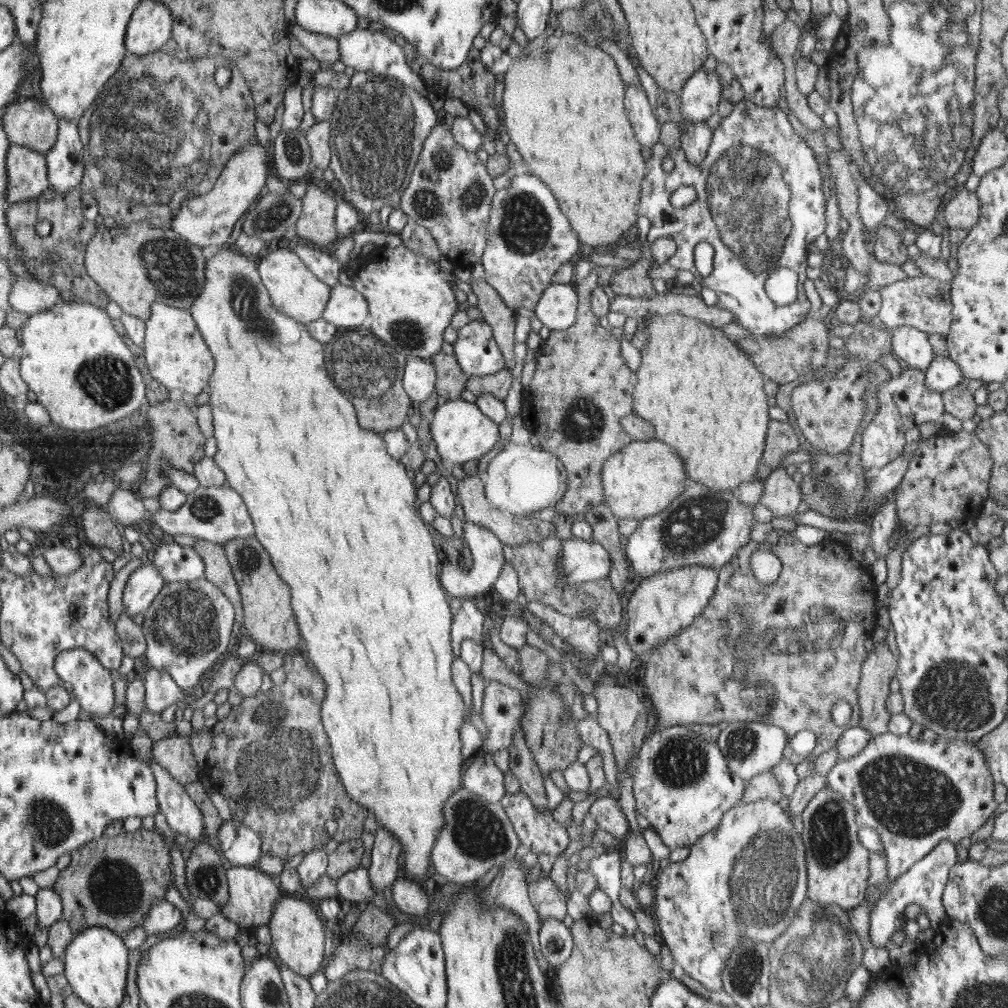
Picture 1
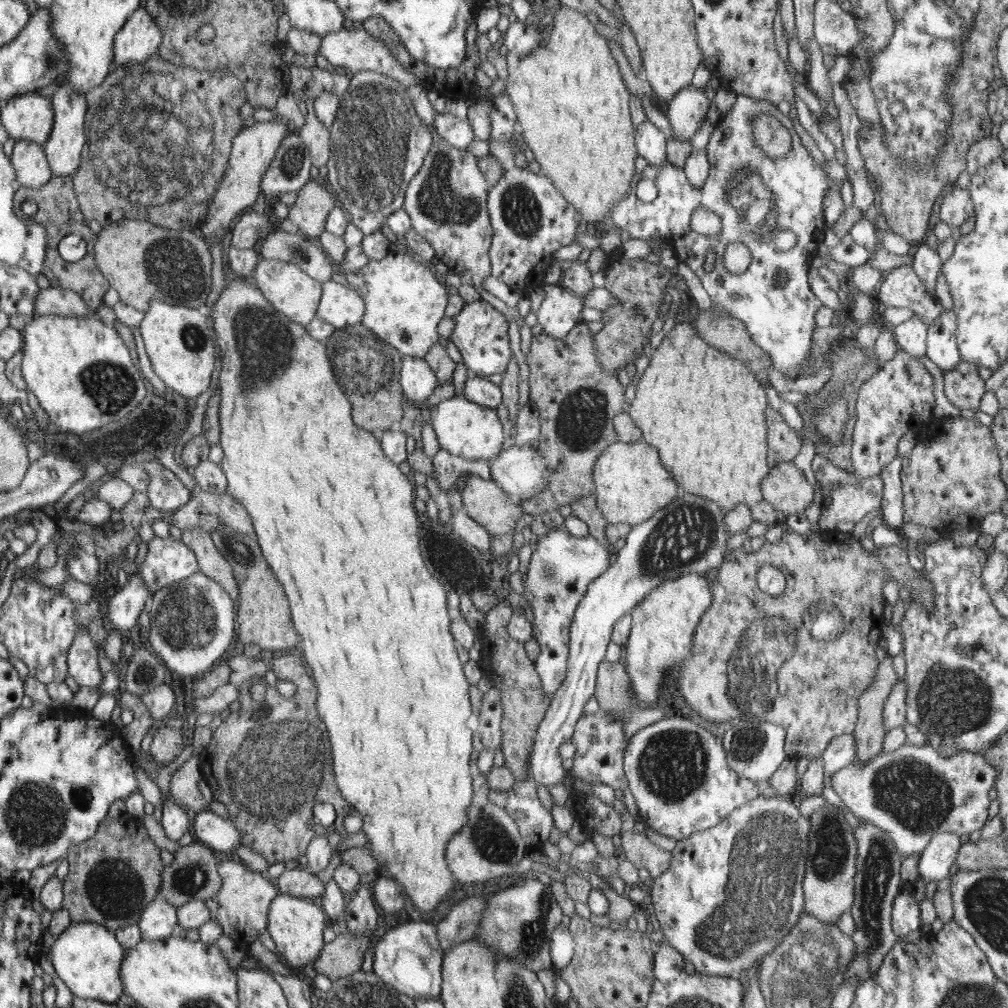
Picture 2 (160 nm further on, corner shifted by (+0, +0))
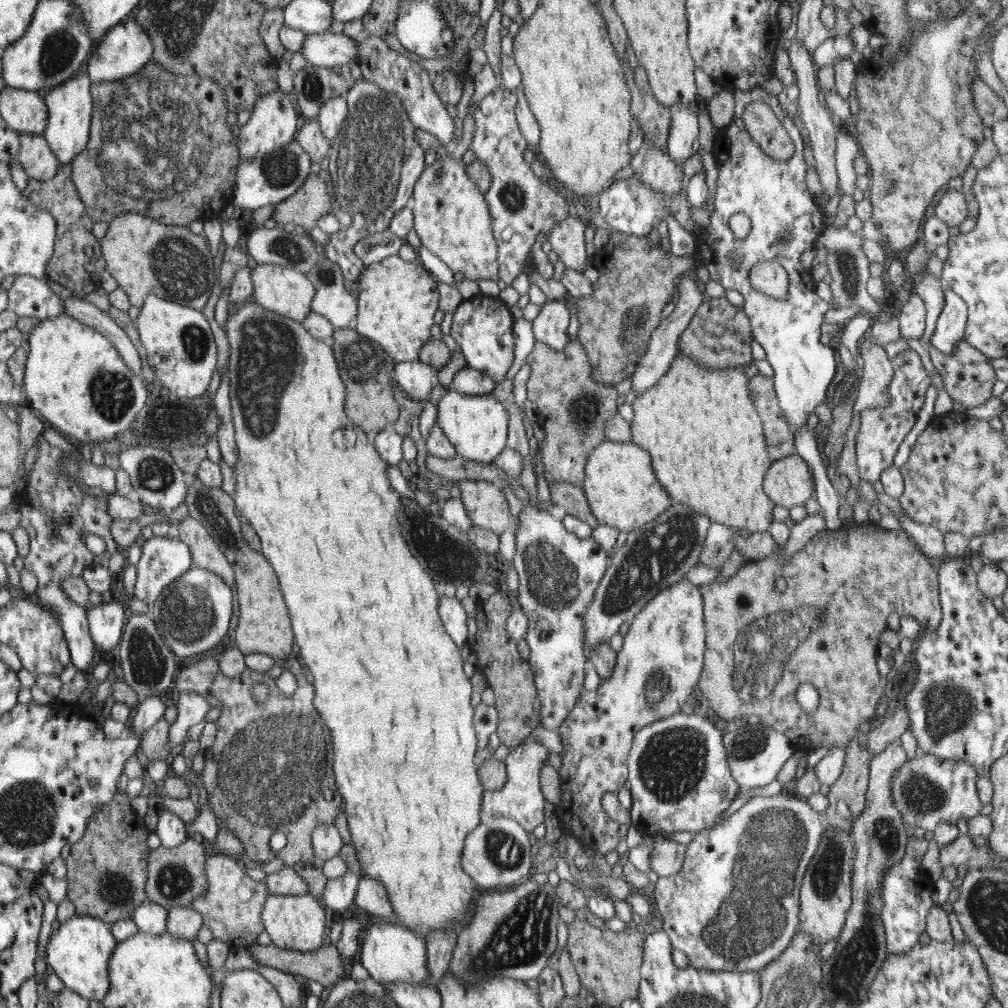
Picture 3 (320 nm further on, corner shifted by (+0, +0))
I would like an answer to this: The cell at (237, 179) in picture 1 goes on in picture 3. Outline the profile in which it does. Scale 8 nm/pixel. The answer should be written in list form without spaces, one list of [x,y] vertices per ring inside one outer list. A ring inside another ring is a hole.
[[[273,90],[263,94],[258,98],[245,126],[238,129],[237,141],[239,142],[241,160],[251,161],[264,158],[280,148],[286,147],[290,140],[294,140],[294,134],[299,132],[296,122],[298,122],[298,116],[296,116],[296,110],[294,110],[288,94],[282,90]]]

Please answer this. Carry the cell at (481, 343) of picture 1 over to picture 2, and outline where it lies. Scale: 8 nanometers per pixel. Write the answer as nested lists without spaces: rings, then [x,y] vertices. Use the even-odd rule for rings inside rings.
[[[483,299],[465,304],[462,310],[455,314],[453,318],[455,325],[450,337],[472,375],[485,377],[492,374],[504,374],[507,370],[508,362],[512,358],[512,350],[510,350],[510,338],[508,338],[508,324],[504,317]]]

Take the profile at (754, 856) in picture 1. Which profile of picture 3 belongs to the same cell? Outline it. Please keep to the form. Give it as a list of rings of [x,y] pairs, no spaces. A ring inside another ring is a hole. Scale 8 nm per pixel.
[[[778,794],[770,797],[752,797],[731,816],[720,821],[718,825],[695,834],[692,842],[686,846],[683,867],[674,875],[659,877],[654,888],[656,908],[663,918],[663,930],[671,938],[672,946],[686,954],[690,967],[707,971],[759,971],[768,966],[771,961],[775,961],[791,945],[792,938],[799,930],[801,882],[816,849],[818,849],[818,843],[822,839],[825,828],[823,815],[816,812],[805,799]]]

